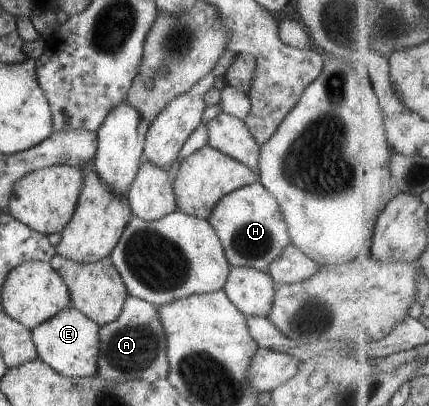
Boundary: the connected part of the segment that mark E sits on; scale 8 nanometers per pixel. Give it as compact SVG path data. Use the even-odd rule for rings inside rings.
M68 306L29 331L37 358L56 374L68 378L96 375L98 329L99 326L95 322Z

